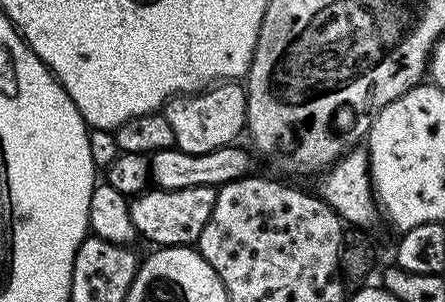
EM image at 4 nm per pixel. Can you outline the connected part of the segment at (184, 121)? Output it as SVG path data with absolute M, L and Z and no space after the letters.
M218 82L202 91L174 96L163 109L171 130L175 130L177 148L187 154L207 154L211 150L228 149L237 135L246 131L247 98L245 84Z

